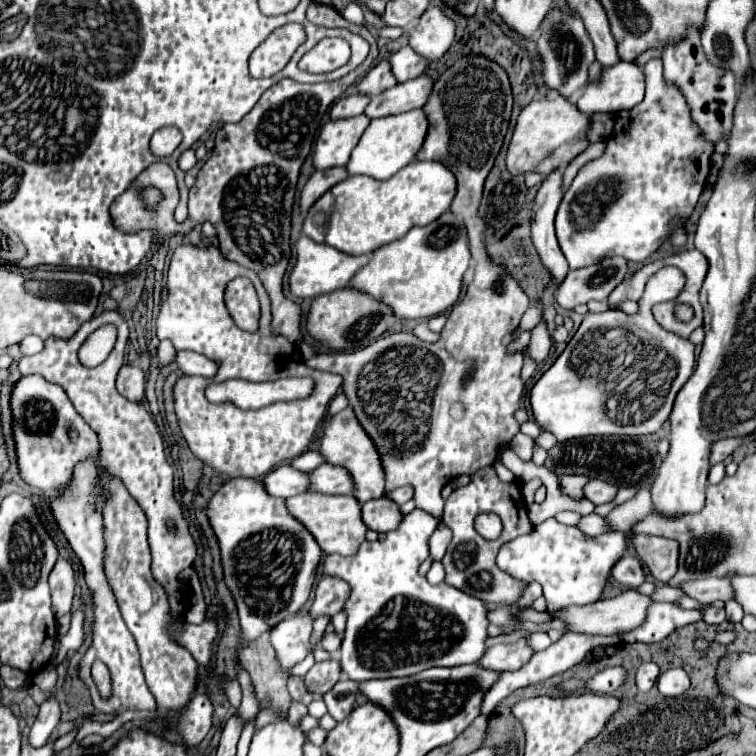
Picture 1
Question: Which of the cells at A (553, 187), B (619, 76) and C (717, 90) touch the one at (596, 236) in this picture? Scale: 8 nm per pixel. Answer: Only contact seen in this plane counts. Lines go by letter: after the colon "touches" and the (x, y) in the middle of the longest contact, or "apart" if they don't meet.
A: touches (556, 235)
B: touches (643, 96)
C: touches (685, 103)

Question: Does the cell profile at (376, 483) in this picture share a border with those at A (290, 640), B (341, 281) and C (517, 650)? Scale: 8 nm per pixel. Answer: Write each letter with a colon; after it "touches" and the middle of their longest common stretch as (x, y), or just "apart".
A: apart
B: apart
C: apart

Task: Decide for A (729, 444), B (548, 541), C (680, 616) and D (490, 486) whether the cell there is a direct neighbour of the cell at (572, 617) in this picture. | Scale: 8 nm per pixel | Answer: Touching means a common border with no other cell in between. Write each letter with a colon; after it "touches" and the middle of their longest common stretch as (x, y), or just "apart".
A: apart
B: touches (576, 605)
C: touches (642, 623)
D: apart

